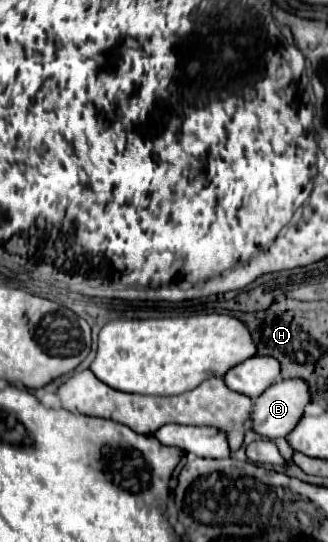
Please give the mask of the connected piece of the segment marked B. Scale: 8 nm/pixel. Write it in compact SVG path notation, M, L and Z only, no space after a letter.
M294 378L278 380L254 400L254 430L272 440L288 436L296 422L300 422L310 398L312 394L308 394L308 386L304 386L304 382L296 382Z

